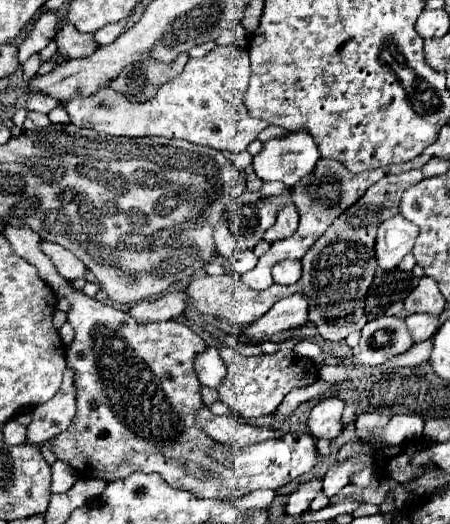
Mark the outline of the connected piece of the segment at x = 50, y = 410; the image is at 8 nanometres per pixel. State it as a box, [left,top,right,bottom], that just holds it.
[26,368,76,444]

